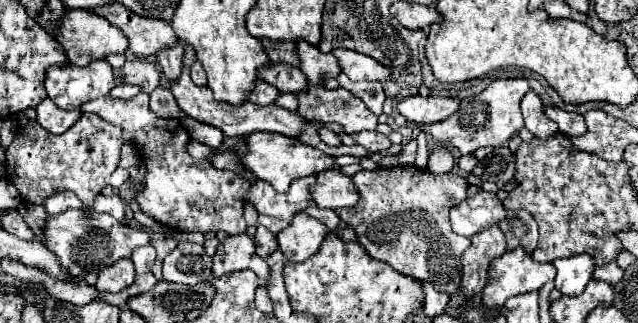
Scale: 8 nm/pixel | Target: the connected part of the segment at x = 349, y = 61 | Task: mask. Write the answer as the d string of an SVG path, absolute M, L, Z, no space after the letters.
M336 49L332 51L338 61L342 71L352 79L352 81L388 81L392 79L390 71L380 65L378 61L374 61L370 55L362 55L356 51L346 51L346 49Z

